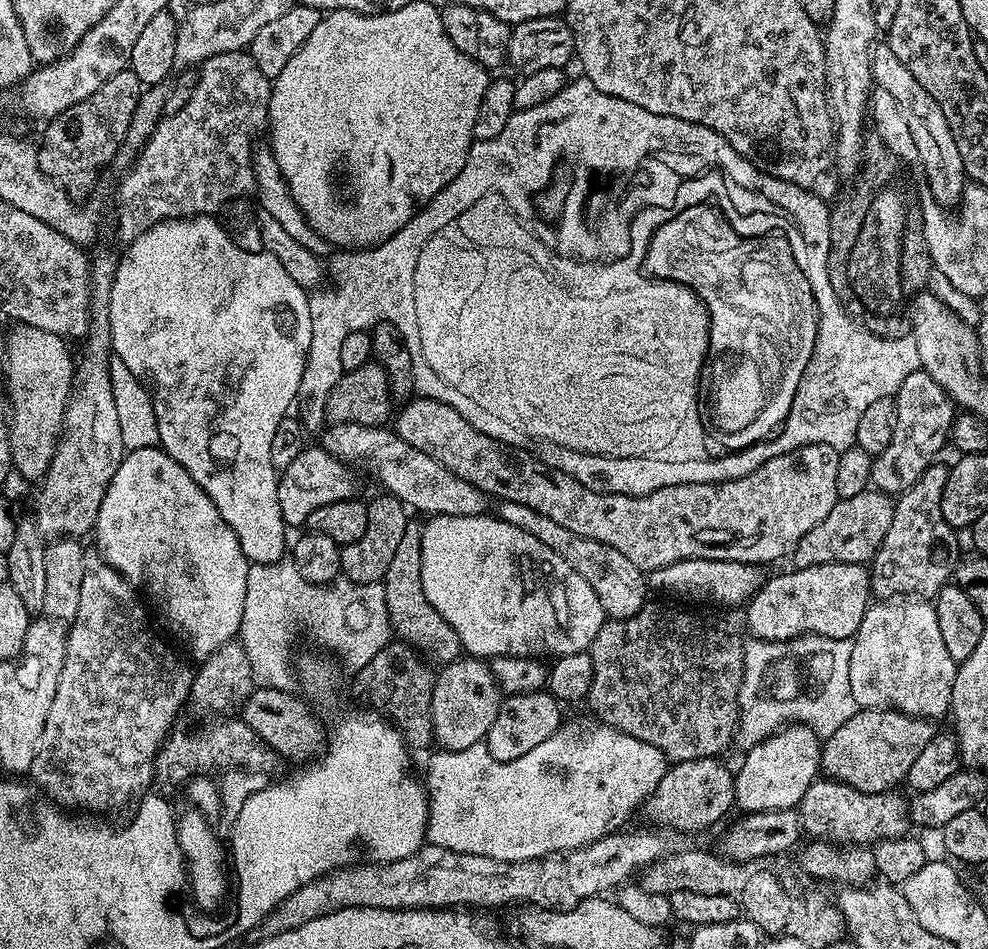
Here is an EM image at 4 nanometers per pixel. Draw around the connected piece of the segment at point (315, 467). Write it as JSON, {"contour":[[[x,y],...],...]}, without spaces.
{"contour":[[[306,446],[290,466],[286,466],[278,476],[278,510],[282,510],[285,525],[307,525],[310,514],[318,506],[330,506],[330,502],[351,500],[357,495],[356,480],[352,477],[353,469],[331,456],[322,446]]]}

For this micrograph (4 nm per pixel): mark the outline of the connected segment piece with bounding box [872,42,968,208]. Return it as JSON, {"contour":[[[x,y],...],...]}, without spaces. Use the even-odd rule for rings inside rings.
{"contour":[[[880,42],[872,49],[872,78],[882,90],[890,90],[894,102],[898,102],[898,110],[902,110],[902,118],[906,118],[906,126],[910,126],[910,134],[914,138],[914,146],[918,146],[920,170],[926,176],[927,193],[935,198],[937,204],[943,208],[959,202],[967,175],[958,151],[958,142],[954,142],[954,134],[950,130],[950,122],[946,122],[946,114],[942,114],[942,106],[934,102],[934,98],[902,66],[902,61],[890,50],[887,42]]]}

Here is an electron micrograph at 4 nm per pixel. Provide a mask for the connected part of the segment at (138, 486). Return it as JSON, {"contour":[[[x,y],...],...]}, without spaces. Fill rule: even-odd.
{"contour":[[[157,446],[148,449],[134,449],[125,455],[118,470],[114,470],[114,478],[110,478],[110,486],[102,498],[102,506],[98,510],[94,529],[95,536],[96,544],[100,547],[97,548],[99,555],[104,557],[104,561],[115,572],[122,574],[133,588],[141,593],[149,592],[152,595],[153,602],[160,607],[160,612],[168,619],[169,626],[180,635],[181,642],[188,647],[189,653],[187,652],[187,655],[193,661],[205,660],[210,654],[214,654],[214,650],[233,643],[239,637],[242,626],[242,610],[246,606],[246,578],[248,577],[250,562],[246,558],[246,554],[242,552],[242,546],[234,530],[230,530],[230,526],[224,521],[222,514],[218,512],[218,506],[214,506],[214,502],[208,497],[206,490],[202,490],[202,486],[198,486],[198,482],[194,482],[194,478],[190,478],[190,474],[185,468],[178,462],[174,462],[174,458],[170,458],[170,454],[166,454],[163,448]]]}

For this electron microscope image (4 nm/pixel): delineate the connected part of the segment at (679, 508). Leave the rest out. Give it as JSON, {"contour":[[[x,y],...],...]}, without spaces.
{"contour":[[[413,398],[401,408],[404,409],[401,412],[399,409],[394,416],[394,431],[397,436],[410,442],[414,450],[430,454],[430,458],[442,462],[446,470],[470,482],[489,498],[522,502],[522,506],[530,506],[530,510],[546,514],[546,518],[558,522],[558,526],[566,526],[566,530],[582,538],[594,538],[606,546],[614,546],[618,554],[626,554],[626,558],[630,558],[630,562],[634,562],[634,566],[645,573],[694,558],[733,560],[765,566],[771,560],[791,557],[798,542],[802,542],[802,538],[806,538],[806,534],[810,534],[810,530],[814,530],[814,526],[818,526],[826,514],[830,514],[838,499],[836,491],[840,453],[834,446],[825,444],[807,444],[790,454],[770,458],[766,466],[758,466],[754,474],[746,474],[746,478],[738,478],[734,482],[670,485],[649,496],[598,494],[594,490],[586,490],[582,482],[574,482],[570,474],[562,474],[562,470],[550,470],[550,466],[543,464],[535,455],[527,456],[523,447],[503,444],[501,440],[482,434],[470,426],[470,422],[466,422],[458,410],[442,402]]]}

